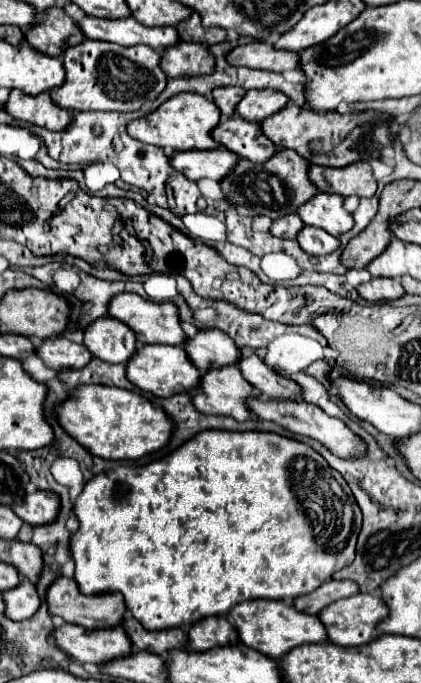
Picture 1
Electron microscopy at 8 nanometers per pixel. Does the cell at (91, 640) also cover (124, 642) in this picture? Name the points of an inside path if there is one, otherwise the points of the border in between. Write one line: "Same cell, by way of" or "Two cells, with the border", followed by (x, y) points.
Same cell, by way of (107, 650)

